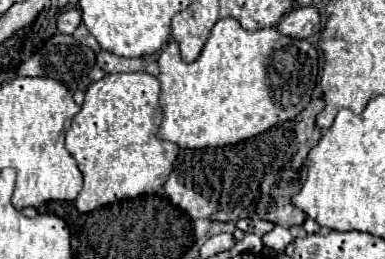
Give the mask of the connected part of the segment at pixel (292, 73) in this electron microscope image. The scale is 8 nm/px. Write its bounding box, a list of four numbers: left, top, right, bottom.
[157,17,317,149]

